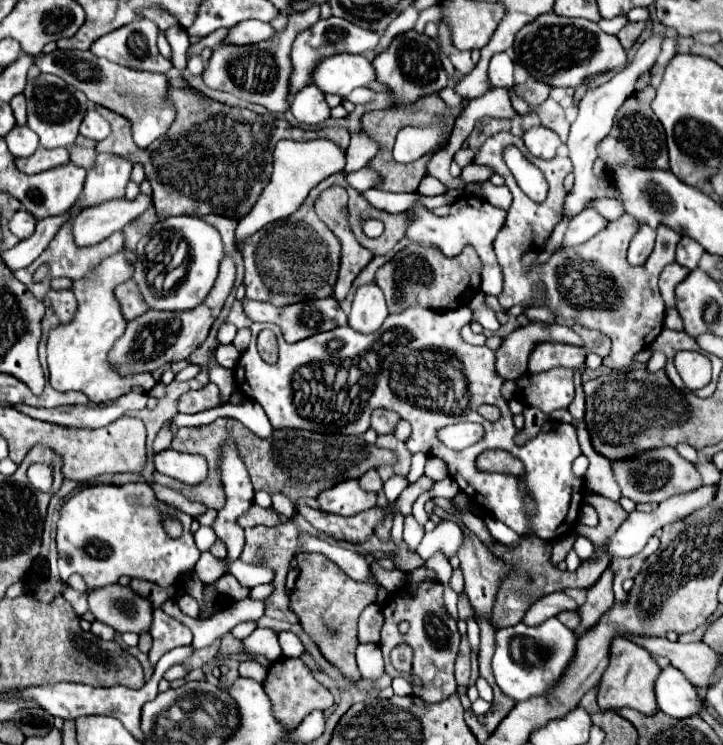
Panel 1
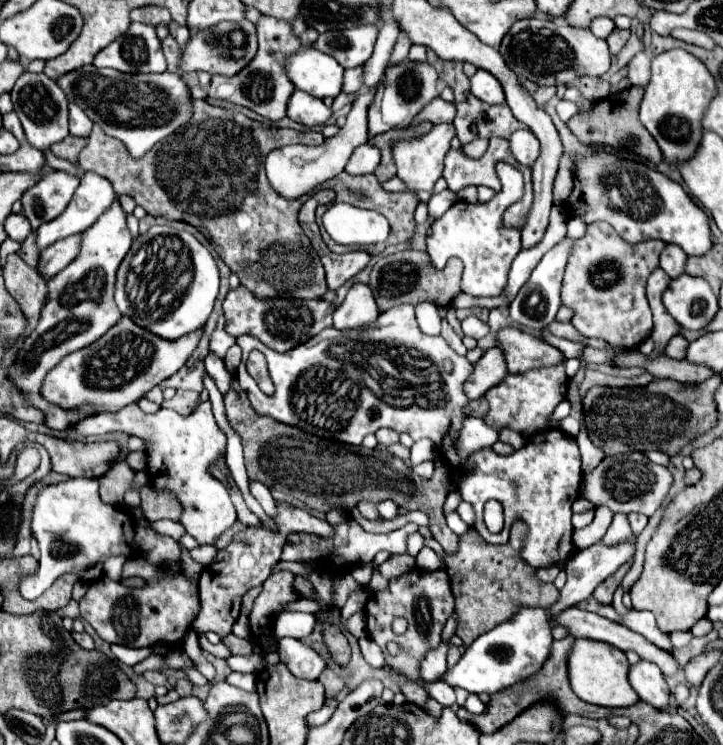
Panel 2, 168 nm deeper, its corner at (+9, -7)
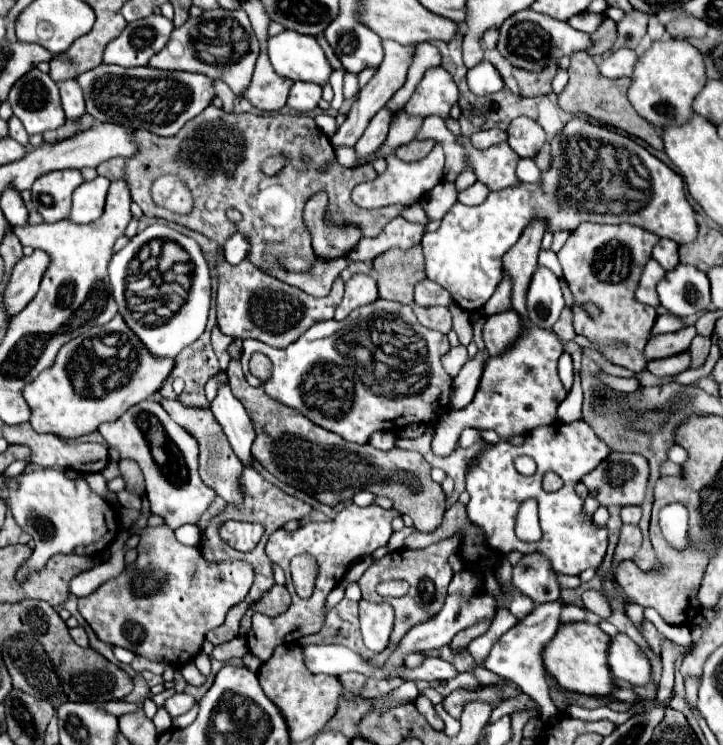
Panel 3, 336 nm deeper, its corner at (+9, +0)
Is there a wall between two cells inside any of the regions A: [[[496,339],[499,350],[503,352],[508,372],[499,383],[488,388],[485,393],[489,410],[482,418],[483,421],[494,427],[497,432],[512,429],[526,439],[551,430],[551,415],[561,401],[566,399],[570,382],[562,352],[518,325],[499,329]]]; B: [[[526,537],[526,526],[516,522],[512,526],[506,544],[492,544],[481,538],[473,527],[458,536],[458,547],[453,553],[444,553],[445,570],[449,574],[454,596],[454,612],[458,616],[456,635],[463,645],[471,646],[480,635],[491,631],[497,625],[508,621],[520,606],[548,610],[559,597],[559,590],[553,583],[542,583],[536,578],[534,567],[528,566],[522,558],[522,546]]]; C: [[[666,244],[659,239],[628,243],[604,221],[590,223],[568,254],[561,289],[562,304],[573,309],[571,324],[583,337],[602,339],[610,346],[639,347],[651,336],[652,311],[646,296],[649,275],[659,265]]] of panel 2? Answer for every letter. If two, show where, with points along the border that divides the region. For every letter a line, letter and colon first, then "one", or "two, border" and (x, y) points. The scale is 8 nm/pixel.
A: two, border (563, 361), (560, 360), (550, 366), (532, 367), (528, 370), (513, 373), (507, 372)
B: one
C: one

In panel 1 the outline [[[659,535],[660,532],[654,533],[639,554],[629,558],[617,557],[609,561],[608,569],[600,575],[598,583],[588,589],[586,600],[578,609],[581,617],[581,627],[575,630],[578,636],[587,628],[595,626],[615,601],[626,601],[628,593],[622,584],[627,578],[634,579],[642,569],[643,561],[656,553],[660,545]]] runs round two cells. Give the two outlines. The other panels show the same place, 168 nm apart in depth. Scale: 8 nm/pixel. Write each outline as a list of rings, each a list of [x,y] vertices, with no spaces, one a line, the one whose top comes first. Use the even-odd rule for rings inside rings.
[[[660,532],[654,533],[639,554],[629,556],[629,558],[617,557],[609,561],[608,569],[613,572],[613,592],[615,601],[618,603],[624,603],[628,596],[622,586],[624,581],[627,578],[634,579],[642,569],[643,561],[651,554],[656,553],[660,545],[659,535]]]
[[[606,569],[595,586],[588,589],[587,597],[579,607],[578,611],[581,617],[581,627],[575,630],[579,636],[582,631],[595,626],[609,607],[614,605],[615,595],[613,592],[613,572]]]

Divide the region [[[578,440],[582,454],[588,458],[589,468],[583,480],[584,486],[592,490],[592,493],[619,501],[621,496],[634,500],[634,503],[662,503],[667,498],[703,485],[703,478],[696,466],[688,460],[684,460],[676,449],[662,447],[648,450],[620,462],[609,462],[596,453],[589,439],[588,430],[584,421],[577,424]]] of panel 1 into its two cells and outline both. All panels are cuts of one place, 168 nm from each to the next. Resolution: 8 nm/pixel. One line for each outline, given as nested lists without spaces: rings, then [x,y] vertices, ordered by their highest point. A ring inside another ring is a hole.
[[[584,421],[579,422],[576,427],[582,454],[584,454],[589,461],[589,468],[583,480],[584,486],[592,490],[592,493],[619,501],[621,491],[612,470],[612,463],[596,453],[592,447]]]
[[[662,447],[648,450],[620,462],[612,463],[612,470],[621,496],[634,500],[634,503],[662,503],[667,498],[703,485],[703,478],[696,466],[684,460],[676,449]]]

